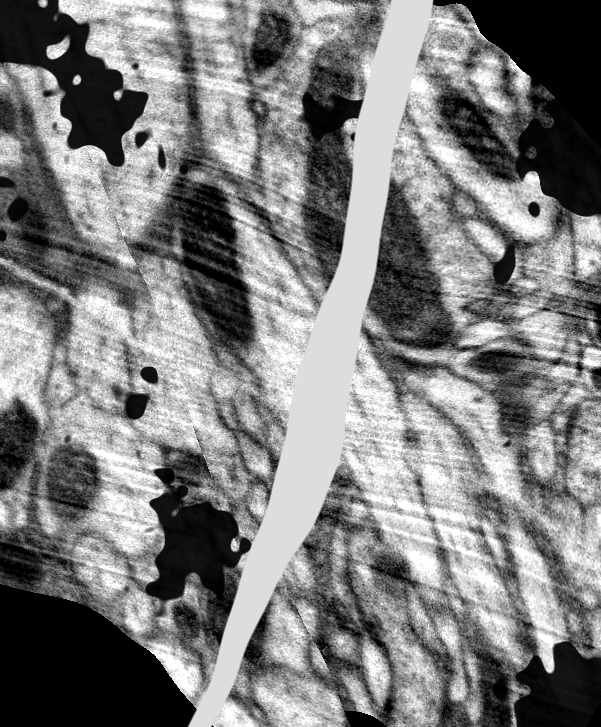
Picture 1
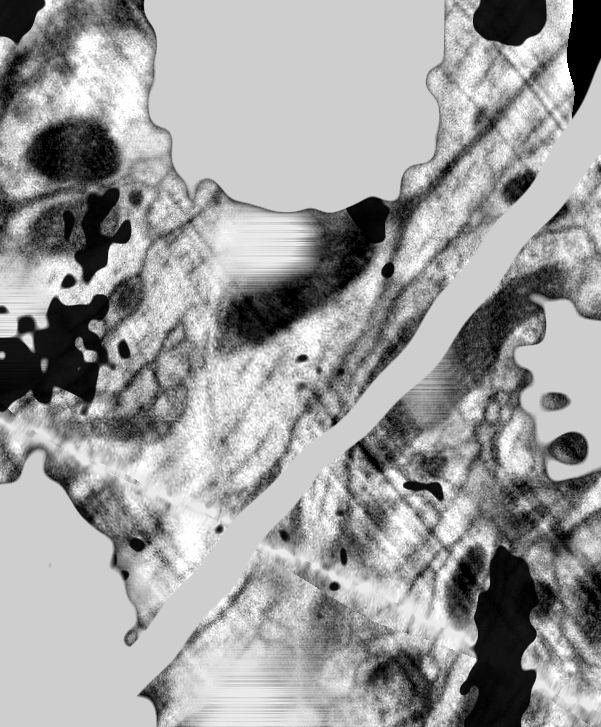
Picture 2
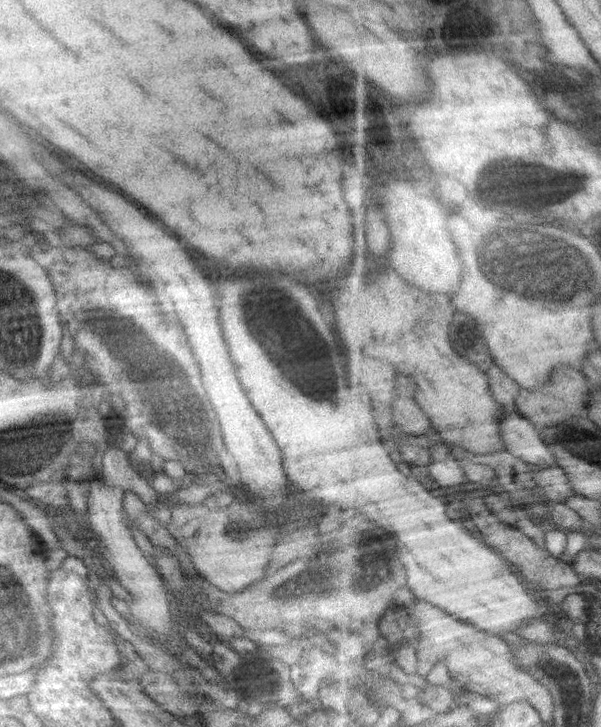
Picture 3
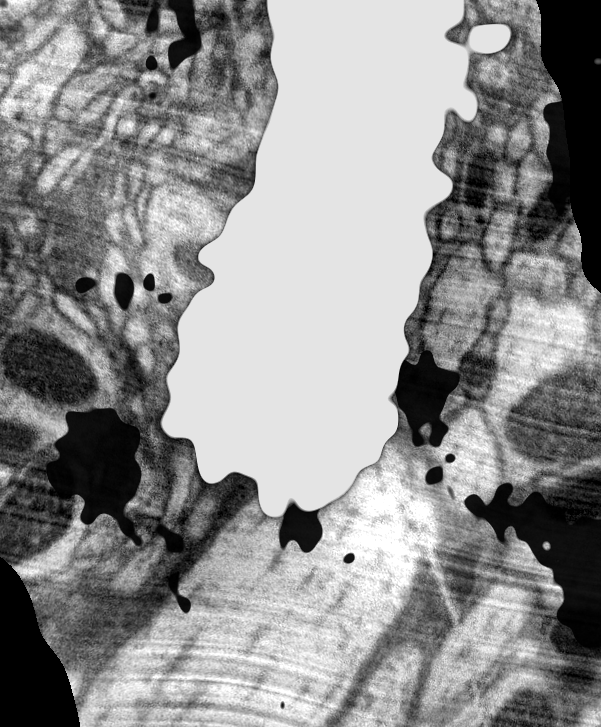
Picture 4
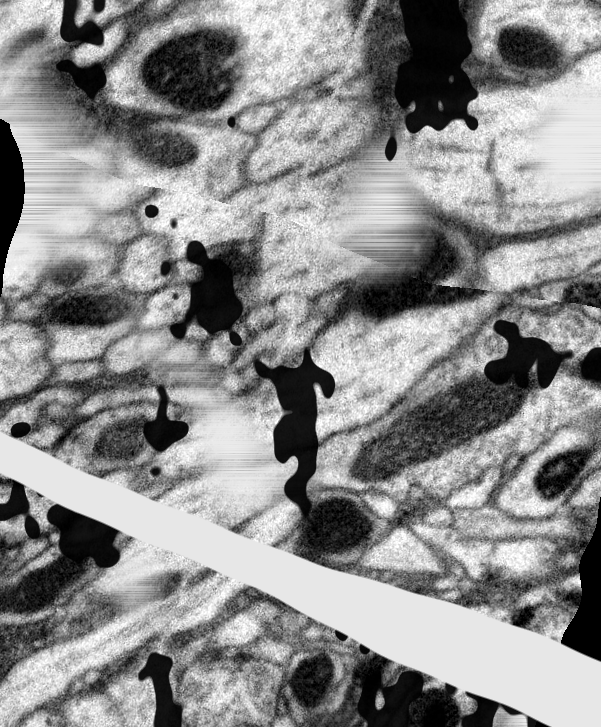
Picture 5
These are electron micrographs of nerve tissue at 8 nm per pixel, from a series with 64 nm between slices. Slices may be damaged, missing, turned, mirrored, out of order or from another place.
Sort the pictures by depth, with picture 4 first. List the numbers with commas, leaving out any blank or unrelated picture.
4, 3, 2, 1, 5

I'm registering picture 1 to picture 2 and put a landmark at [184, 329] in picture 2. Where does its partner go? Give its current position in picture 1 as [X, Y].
[225, 405]

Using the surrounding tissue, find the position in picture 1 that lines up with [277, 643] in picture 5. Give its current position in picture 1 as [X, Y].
[565, 400]

